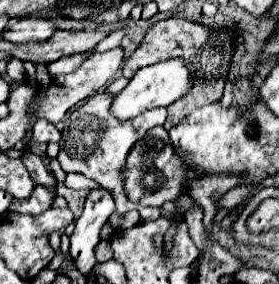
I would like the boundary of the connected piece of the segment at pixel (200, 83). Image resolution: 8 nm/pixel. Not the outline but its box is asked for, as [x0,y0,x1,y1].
[123,18,233,130]

